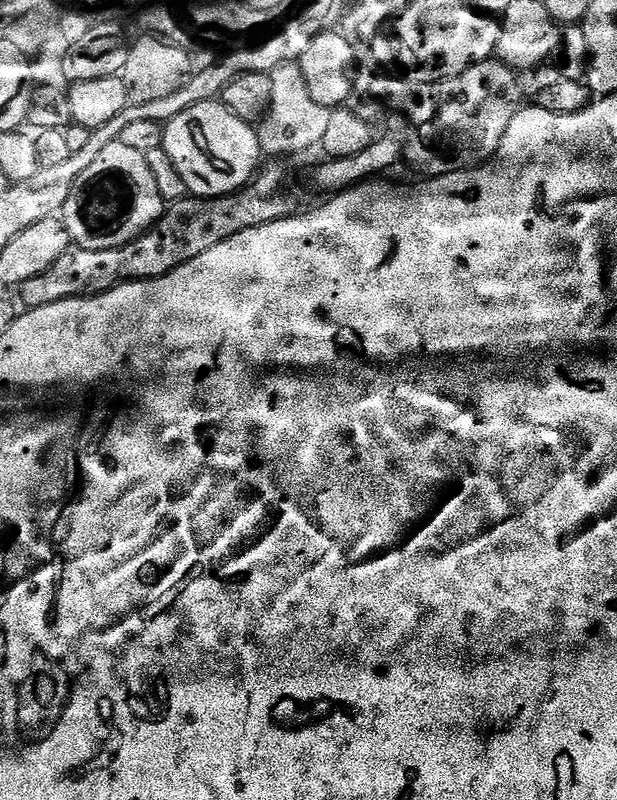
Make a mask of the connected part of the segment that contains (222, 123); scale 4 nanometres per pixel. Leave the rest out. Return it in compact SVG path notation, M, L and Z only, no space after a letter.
M215 100L190 106L190 110L169 120L164 125L164 149L196 198L229 196L240 191L257 175L262 161L257 129Z

